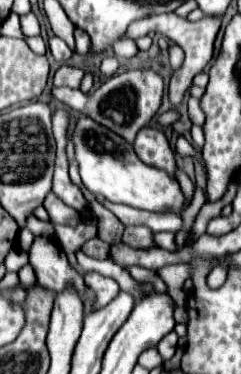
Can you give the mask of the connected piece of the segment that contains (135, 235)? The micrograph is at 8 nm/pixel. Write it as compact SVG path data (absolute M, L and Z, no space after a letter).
M138 225L136 229L126 229L122 241L134 249L152 249L156 243L152 243L152 231L144 225Z

